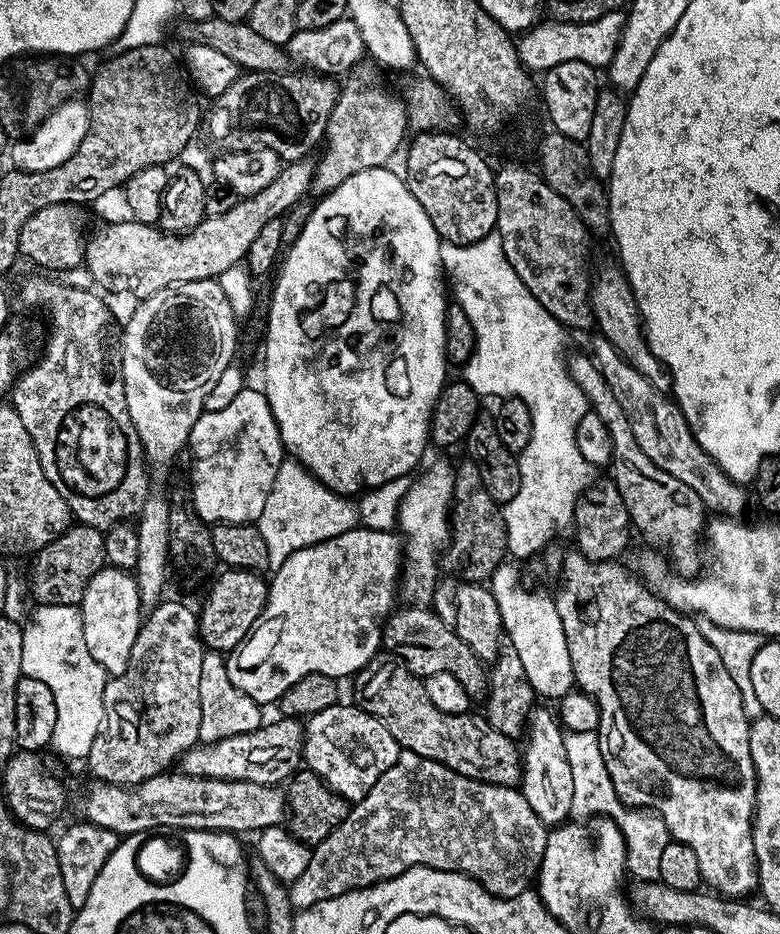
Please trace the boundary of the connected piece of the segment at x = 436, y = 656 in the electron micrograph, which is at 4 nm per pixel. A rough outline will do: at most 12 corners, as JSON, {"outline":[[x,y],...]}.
{"outline":[[397,607],[383,651],[423,678],[454,674],[470,698],[489,669],[431,607]]}

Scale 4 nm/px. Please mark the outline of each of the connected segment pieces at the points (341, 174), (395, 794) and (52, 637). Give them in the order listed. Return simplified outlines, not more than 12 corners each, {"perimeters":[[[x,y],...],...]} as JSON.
{"perimeters":[[[373,65],[345,79],[312,177],[333,192],[405,143],[408,105]],[[400,757],[312,848],[296,910],[414,868],[509,900],[549,829],[519,787]],[[41,604],[20,670],[50,686],[51,747],[83,761],[104,722],[106,673],[77,605]]]}

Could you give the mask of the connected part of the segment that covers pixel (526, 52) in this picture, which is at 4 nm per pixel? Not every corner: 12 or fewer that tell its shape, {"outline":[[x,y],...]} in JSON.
{"outline":[[626,20],[539,21],[519,37],[530,72],[568,61],[606,68]]}

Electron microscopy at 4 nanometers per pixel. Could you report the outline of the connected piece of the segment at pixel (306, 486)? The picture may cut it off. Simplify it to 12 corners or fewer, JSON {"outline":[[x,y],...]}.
{"outline":[[285,458],[262,506],[269,565],[357,527],[393,531],[408,476],[349,497]]}

